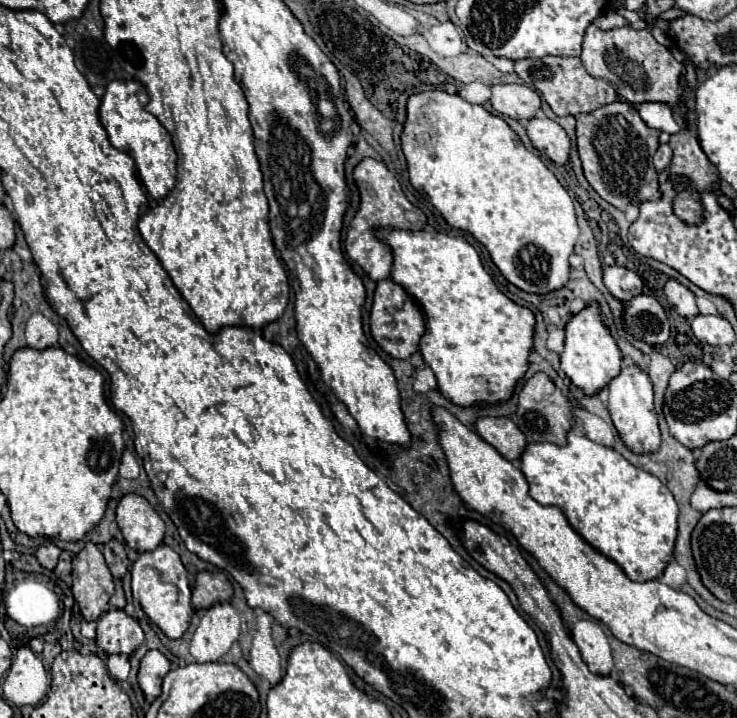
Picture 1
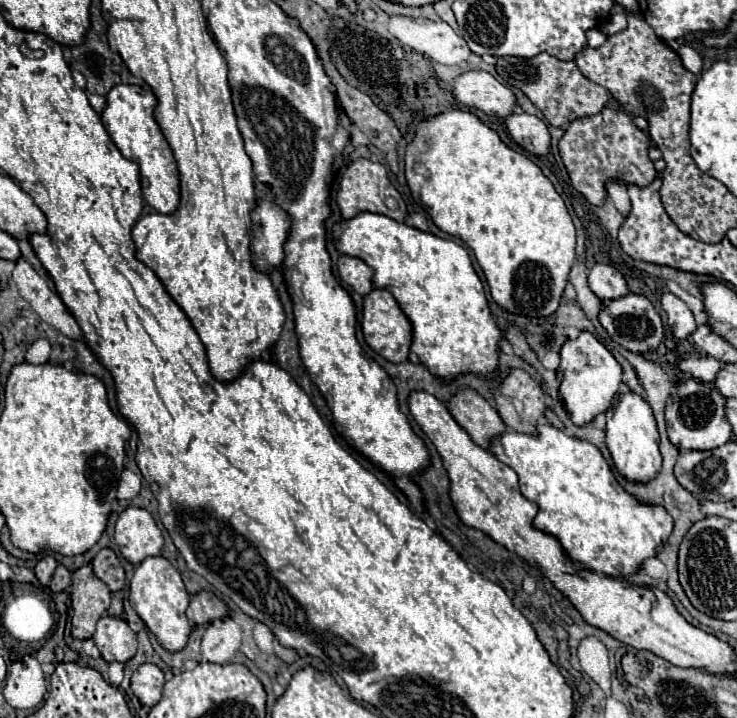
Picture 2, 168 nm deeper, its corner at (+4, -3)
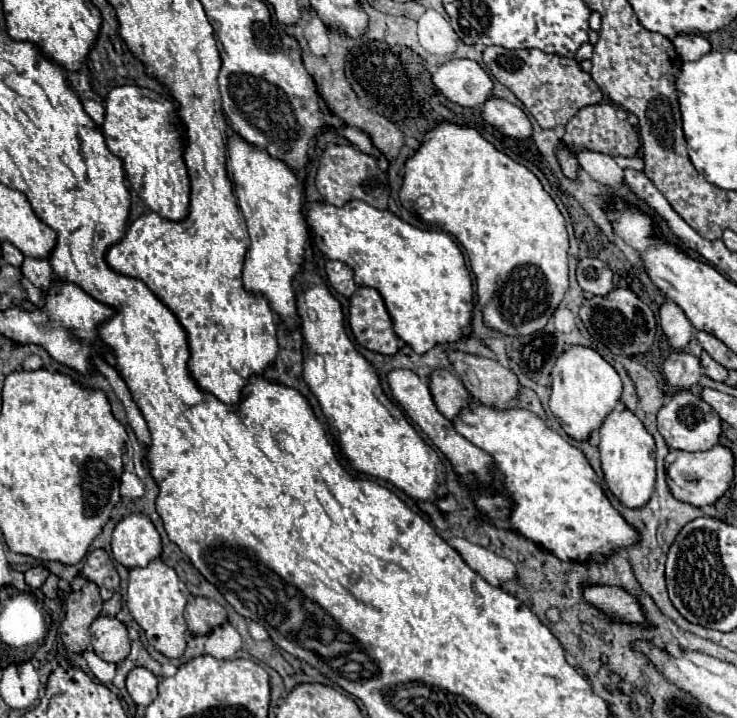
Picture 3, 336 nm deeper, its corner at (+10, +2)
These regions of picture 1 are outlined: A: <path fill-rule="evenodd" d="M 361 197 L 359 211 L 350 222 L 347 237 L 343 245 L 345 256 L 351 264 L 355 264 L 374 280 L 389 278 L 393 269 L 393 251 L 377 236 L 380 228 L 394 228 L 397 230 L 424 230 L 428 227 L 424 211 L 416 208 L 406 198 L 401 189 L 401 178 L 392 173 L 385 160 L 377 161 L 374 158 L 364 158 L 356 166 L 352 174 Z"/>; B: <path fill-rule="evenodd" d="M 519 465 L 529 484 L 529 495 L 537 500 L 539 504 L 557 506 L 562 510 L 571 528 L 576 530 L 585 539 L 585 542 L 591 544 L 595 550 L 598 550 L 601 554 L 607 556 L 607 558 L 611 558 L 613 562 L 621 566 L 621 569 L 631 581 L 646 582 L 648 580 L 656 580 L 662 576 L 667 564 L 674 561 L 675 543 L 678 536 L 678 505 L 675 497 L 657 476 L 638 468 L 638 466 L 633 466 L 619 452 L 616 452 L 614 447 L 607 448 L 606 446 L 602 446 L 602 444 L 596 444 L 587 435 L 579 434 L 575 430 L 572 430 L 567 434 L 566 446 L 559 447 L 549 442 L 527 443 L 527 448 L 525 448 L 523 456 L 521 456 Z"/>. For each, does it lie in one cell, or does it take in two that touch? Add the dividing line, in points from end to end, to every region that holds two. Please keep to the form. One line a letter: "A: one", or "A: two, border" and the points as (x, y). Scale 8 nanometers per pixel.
A: one
B: one

